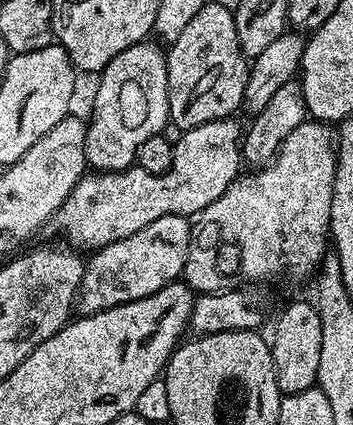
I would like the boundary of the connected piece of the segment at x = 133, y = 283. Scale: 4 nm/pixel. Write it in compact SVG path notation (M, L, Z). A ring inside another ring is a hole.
M167 216L142 226L138 234L110 242L104 248L95 249L87 257L78 293L78 308L81 313L101 312L114 306L141 300L167 284L175 284L181 279L188 239L192 237L192 224L187 216Z

